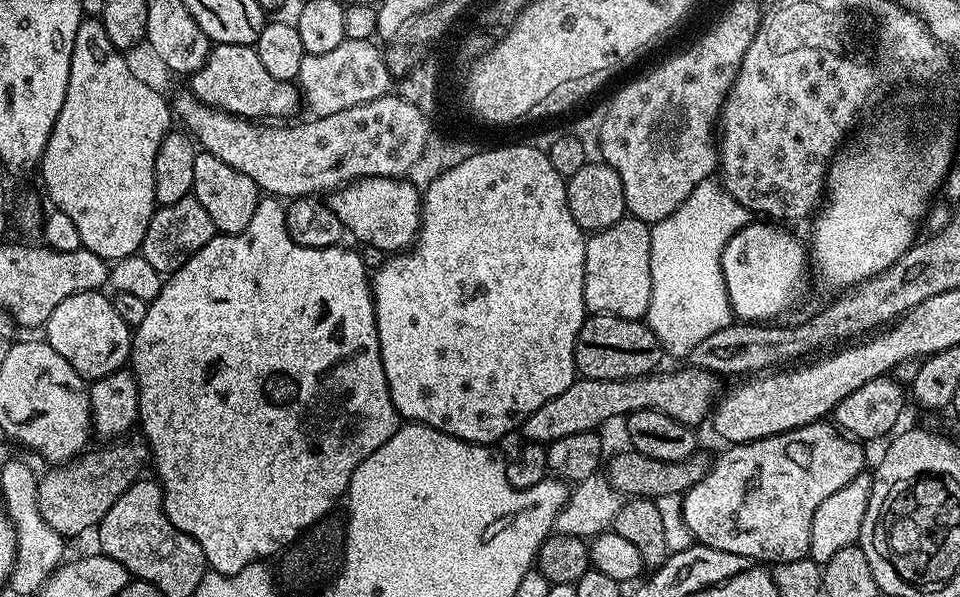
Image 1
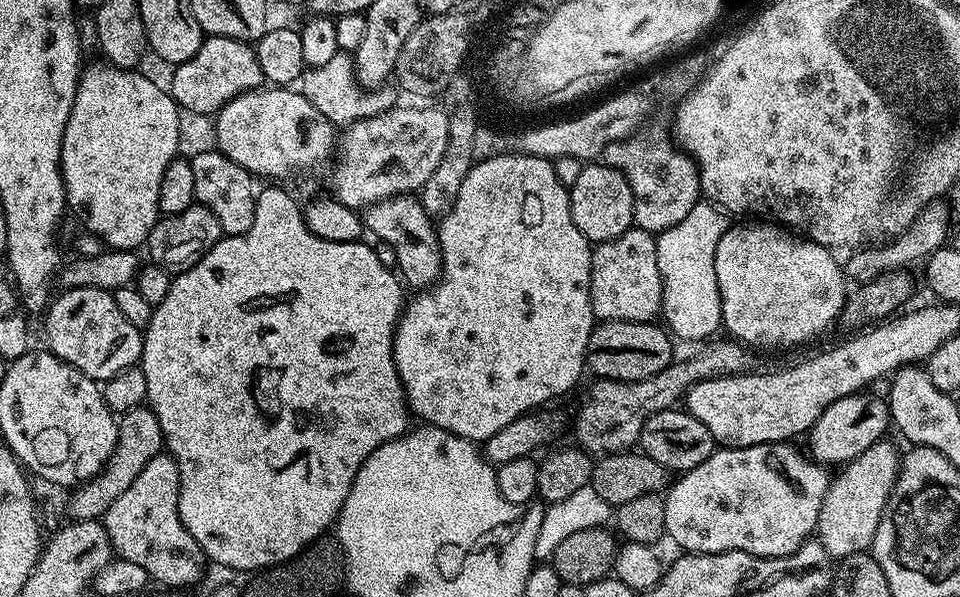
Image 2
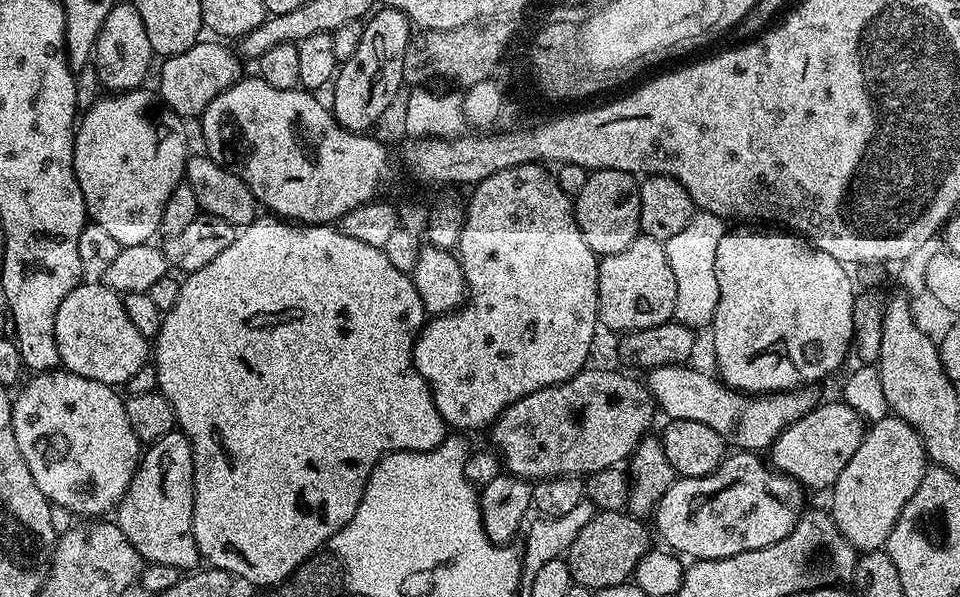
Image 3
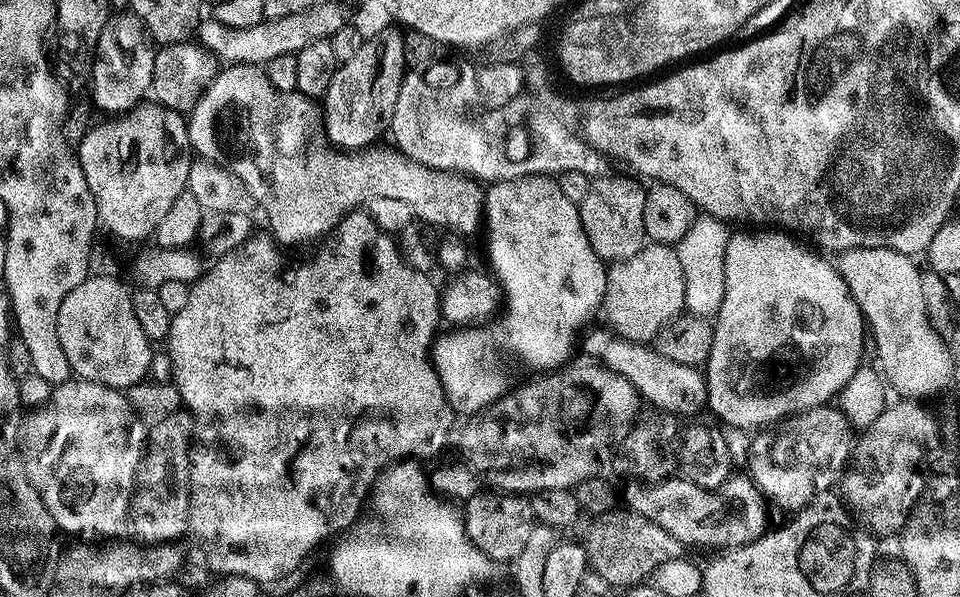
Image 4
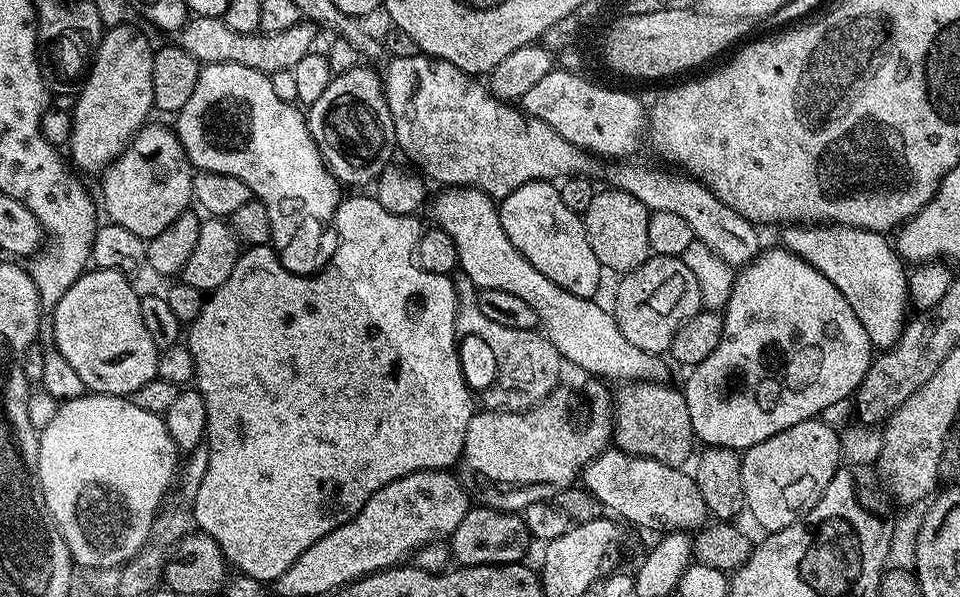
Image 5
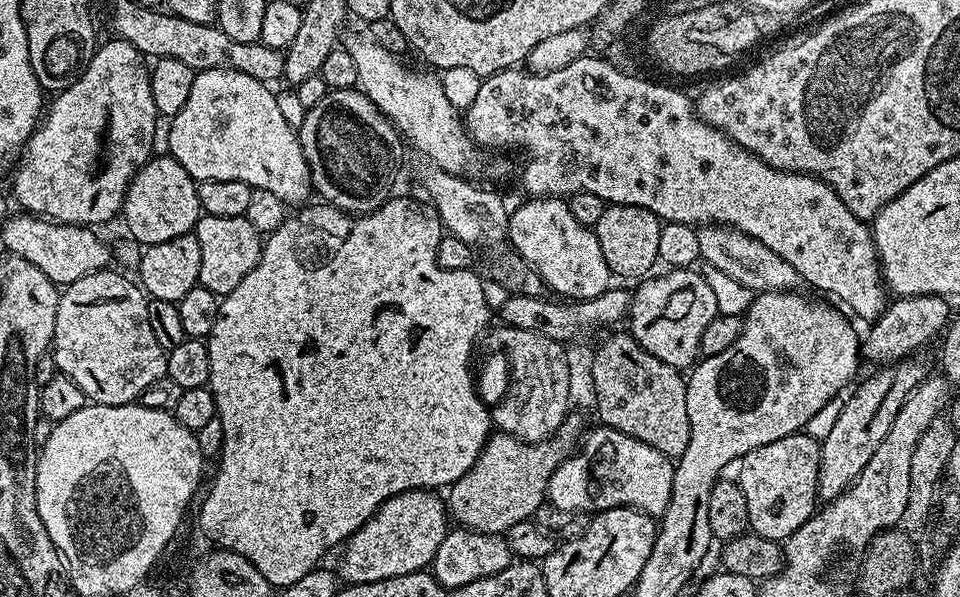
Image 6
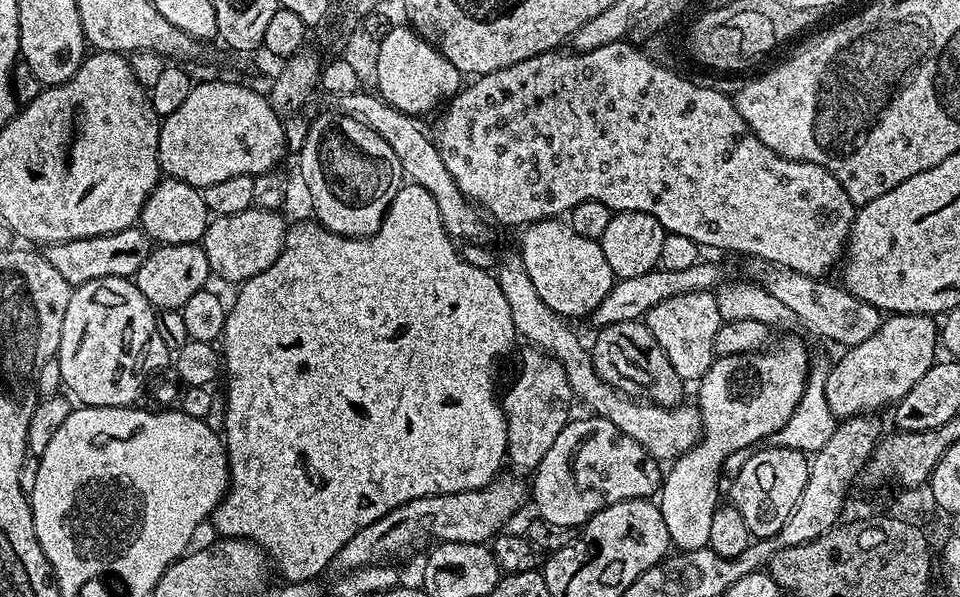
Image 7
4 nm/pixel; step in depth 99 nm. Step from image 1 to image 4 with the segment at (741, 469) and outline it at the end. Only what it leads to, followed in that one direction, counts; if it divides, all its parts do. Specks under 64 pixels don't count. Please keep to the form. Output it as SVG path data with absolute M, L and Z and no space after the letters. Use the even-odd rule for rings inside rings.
M669 478L659 482L628 482L622 488L622 500L629 509L642 518L650 518L662 530L674 534L678 542L686 546L692 544L728 544L724 546L739 546L748 544L751 540L764 535L764 504L765 497L751 479L744 478L736 484L736 505L727 508L720 504L716 508L717 493L711 488L698 486L693 480L687 478Z

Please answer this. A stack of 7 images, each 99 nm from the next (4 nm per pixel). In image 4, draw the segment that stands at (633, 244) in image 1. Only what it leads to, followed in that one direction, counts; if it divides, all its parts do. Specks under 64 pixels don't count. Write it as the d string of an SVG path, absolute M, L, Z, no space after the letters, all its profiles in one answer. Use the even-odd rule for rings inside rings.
M648 242L634 258L617 260L608 268L602 312L608 315L607 323L616 335L635 344L651 345L664 325L685 311L685 298L686 278L675 247Z

